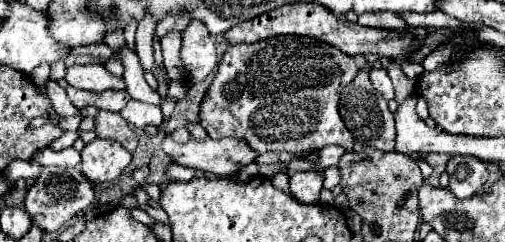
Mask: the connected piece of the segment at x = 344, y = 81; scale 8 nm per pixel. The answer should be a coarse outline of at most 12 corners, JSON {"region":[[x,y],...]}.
{"region":[[308,37],[228,47],[200,103],[212,139],[352,151],[358,75]]}

